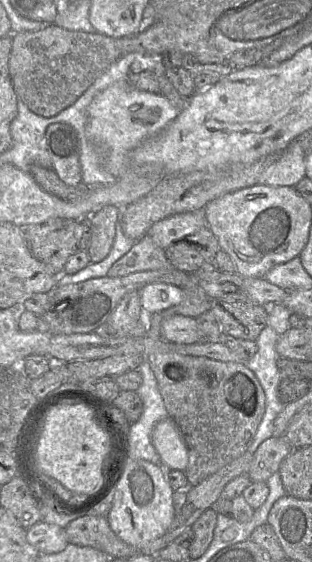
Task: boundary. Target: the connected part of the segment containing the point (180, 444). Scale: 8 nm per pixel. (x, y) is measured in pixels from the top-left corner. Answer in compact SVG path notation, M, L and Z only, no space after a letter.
M172 418L158 422L152 431L152 443L165 470L184 472L188 465L188 447Z

